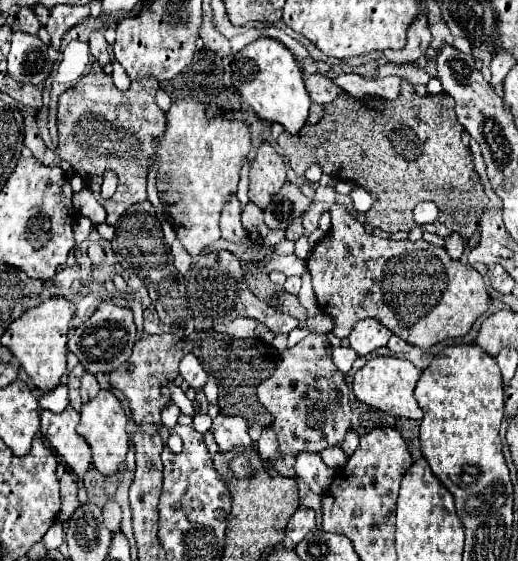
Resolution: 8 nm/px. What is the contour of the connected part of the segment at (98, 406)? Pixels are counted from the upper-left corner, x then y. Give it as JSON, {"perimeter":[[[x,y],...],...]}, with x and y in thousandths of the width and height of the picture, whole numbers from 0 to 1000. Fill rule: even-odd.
{"perimeter":[[[195,693],[183,711],[160,718],[156,725],[156,754],[149,758],[149,772],[164,779],[180,804],[180,829],[199,847],[218,847],[230,840],[241,811],[249,804],[249,772],[245,772],[245,743],[234,725],[234,715],[218,704],[214,693]]]}

